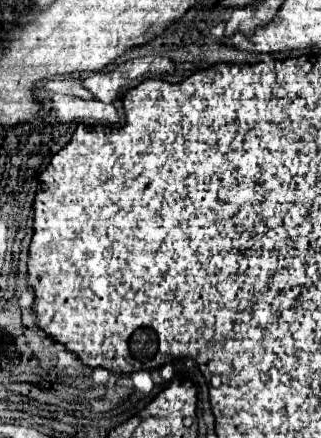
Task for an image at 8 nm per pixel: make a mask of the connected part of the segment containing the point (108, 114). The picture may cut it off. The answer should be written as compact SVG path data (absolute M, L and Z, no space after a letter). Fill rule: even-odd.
M53 94L53 110L61 122L73 122L79 118L95 118L99 122L115 124L119 114L113 104L103 104L99 100L81 100L67 94Z

